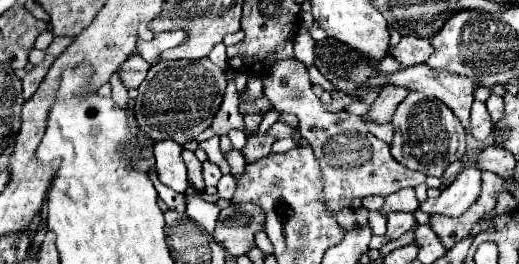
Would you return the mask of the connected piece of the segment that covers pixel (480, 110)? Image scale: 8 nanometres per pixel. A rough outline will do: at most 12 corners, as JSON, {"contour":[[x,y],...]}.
{"contour":[[484,102],[472,104],[470,132],[476,140],[490,138],[492,118]]}

